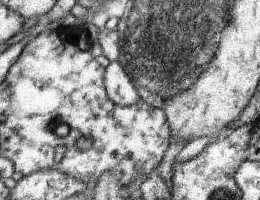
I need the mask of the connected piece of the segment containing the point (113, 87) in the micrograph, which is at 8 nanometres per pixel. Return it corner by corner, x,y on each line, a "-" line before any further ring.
120,60
111,62
107,67
105,82
113,102
130,107
141,100
136,81
129,76

